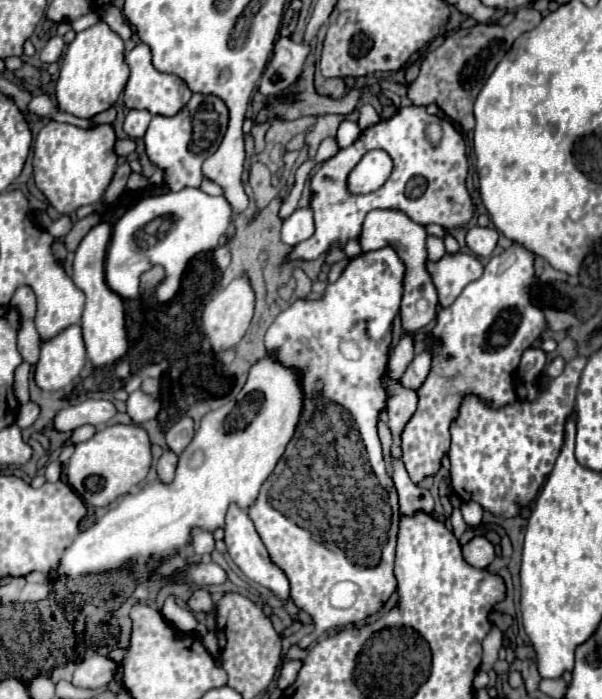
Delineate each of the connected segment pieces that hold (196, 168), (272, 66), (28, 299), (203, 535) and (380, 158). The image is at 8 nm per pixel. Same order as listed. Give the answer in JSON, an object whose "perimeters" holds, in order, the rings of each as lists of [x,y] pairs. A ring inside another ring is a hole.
{"perimeters":[[[[192,94],[190,102],[178,114],[152,118],[148,132],[144,136],[146,154],[158,168],[166,172],[164,182],[172,192],[178,192],[188,186],[198,188],[202,180],[200,172],[202,162],[218,150],[226,128],[228,128],[226,104],[212,94]]],[[[280,36],[274,44],[272,60],[268,62],[262,74],[260,92],[272,98],[284,90],[290,90],[302,74],[302,66],[306,62],[308,52],[310,46],[306,42],[296,44],[288,36]]],[[[20,286],[14,296],[12,296],[12,306],[18,308],[20,312],[20,318],[26,320],[26,318],[34,318],[34,310],[36,310],[36,296],[32,292],[30,286]]],[[[194,530],[192,548],[200,556],[202,554],[212,554],[212,550],[214,550],[214,536],[210,536],[210,532],[206,532],[206,530]]],[[[372,150],[362,158],[362,162],[350,172],[348,186],[354,194],[368,194],[382,186],[390,176],[392,162],[384,150]]]]}

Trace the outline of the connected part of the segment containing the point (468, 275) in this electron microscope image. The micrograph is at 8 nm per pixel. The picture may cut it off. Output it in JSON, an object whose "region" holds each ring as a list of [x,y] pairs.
{"region":[[[446,254],[440,262],[428,262],[430,276],[434,278],[434,284],[438,288],[440,304],[448,308],[458,294],[464,290],[466,284],[478,280],[482,276],[484,266],[476,256],[470,254]]]}

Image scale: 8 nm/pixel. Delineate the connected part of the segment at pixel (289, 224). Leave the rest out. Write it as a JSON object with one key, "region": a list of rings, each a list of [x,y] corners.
{"region":[[[298,208],[290,218],[284,220],[280,238],[288,246],[296,246],[314,234],[314,216],[310,208]]]}

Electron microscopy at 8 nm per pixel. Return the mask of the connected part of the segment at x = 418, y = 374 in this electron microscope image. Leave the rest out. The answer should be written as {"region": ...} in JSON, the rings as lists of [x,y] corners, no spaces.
{"region":[[[428,352],[414,356],[414,360],[406,366],[406,370],[400,378],[400,384],[406,386],[406,388],[420,388],[430,374],[430,364],[432,364],[432,358],[430,358]]]}

